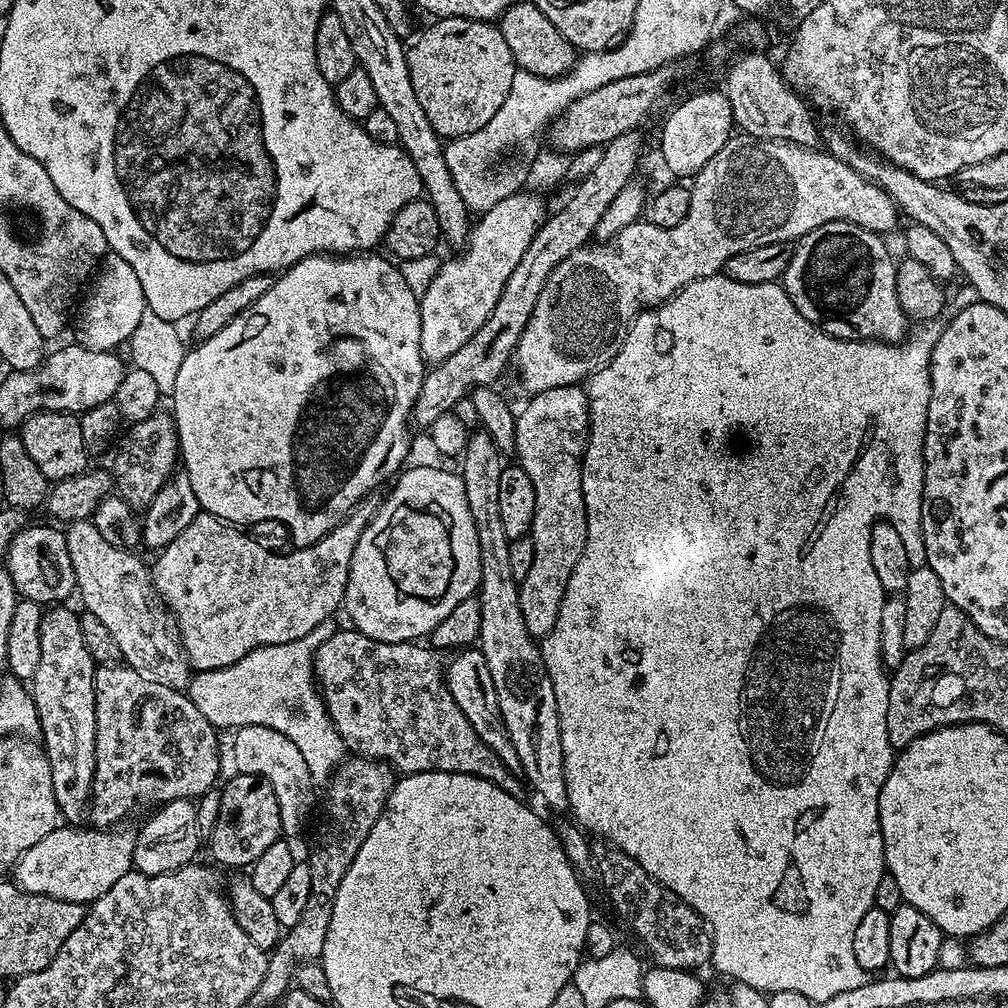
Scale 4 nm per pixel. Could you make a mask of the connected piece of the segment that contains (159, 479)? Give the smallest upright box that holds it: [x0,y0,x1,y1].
[110,410,180,510]

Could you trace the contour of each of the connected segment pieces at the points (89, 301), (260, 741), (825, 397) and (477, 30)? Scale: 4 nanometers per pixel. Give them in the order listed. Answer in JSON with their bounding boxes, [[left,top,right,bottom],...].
[[76,254,146,352],[232,726,318,838],[542,274,940,1006],[407,17,518,139]]

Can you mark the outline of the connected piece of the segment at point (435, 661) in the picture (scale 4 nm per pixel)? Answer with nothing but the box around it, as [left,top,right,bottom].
[314,630,525,797]

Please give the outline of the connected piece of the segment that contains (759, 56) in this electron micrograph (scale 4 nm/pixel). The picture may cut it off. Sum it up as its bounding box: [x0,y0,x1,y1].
[722,50,822,149]

